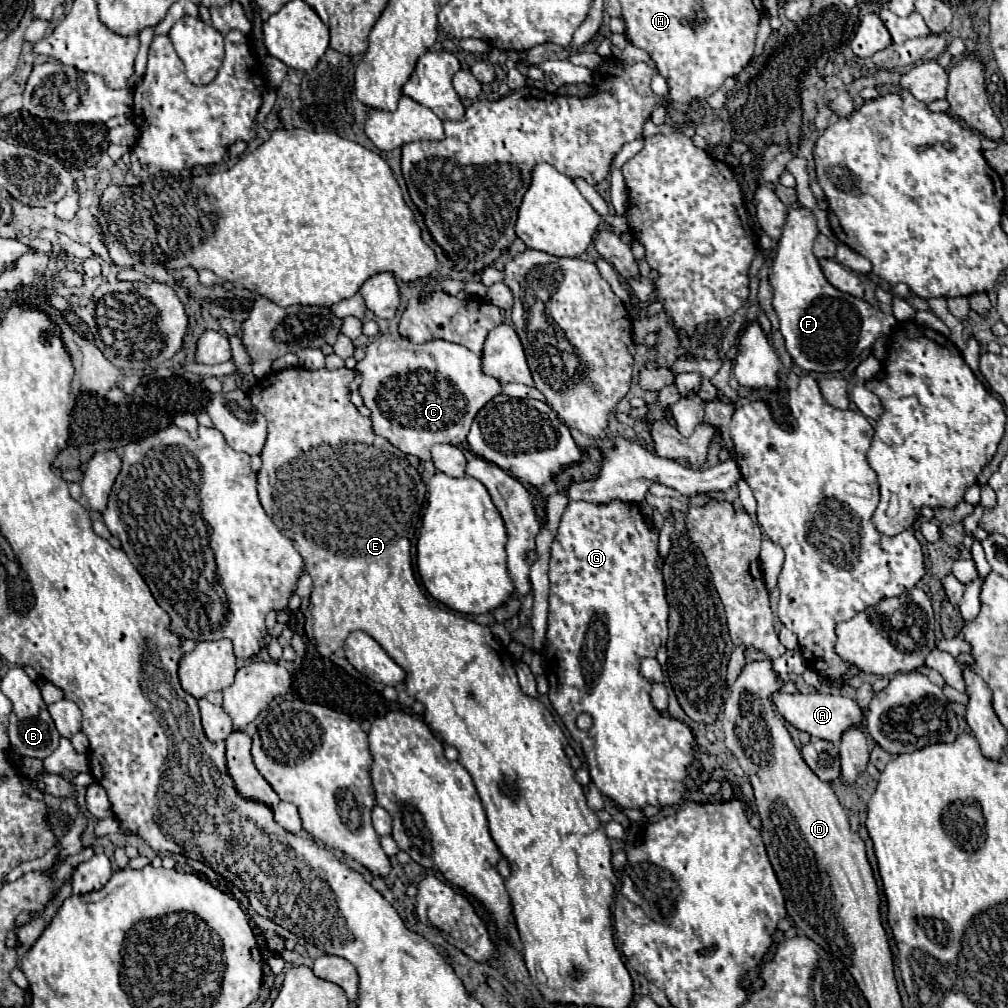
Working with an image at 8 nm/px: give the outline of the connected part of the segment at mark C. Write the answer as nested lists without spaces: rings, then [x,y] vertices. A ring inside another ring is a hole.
[[[378,335],[366,347],[366,355],[356,363],[354,373],[362,375],[358,391],[364,399],[364,405],[372,411],[370,421],[374,433],[390,441],[404,455],[414,455],[420,461],[430,459],[430,449],[436,443],[462,445],[476,413],[500,393],[500,383],[480,371],[480,355],[442,339],[428,341],[426,345],[414,345],[400,335]],[[422,371],[434,373],[436,377],[422,377]]]

